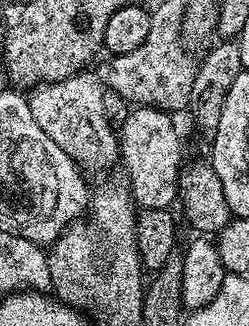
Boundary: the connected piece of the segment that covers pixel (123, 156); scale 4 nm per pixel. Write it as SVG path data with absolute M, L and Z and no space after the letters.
M136 106L129 111L126 122L118 125L120 160L128 175L126 187L132 193L137 209L171 209L177 203L182 159L180 132L172 120L175 119L159 108Z

